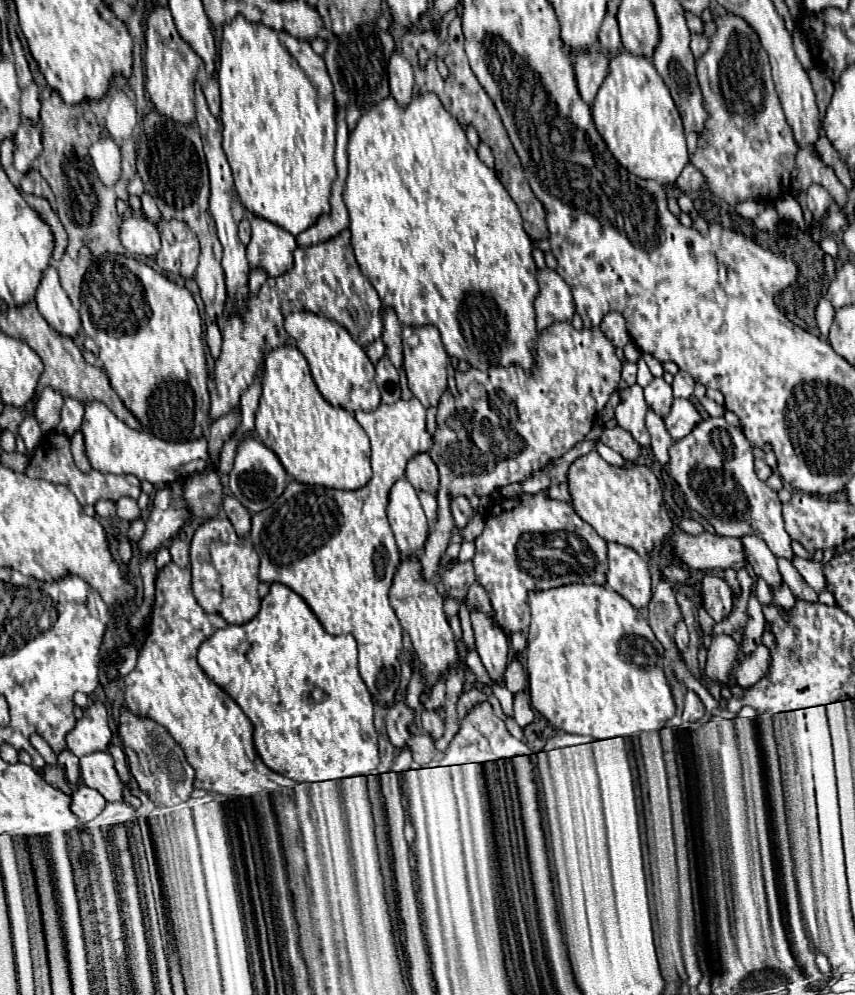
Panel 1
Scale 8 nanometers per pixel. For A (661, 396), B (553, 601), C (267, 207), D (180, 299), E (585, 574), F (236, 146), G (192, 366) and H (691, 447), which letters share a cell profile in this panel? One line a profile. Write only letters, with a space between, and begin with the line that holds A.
A
B
C F
D G
E
H

